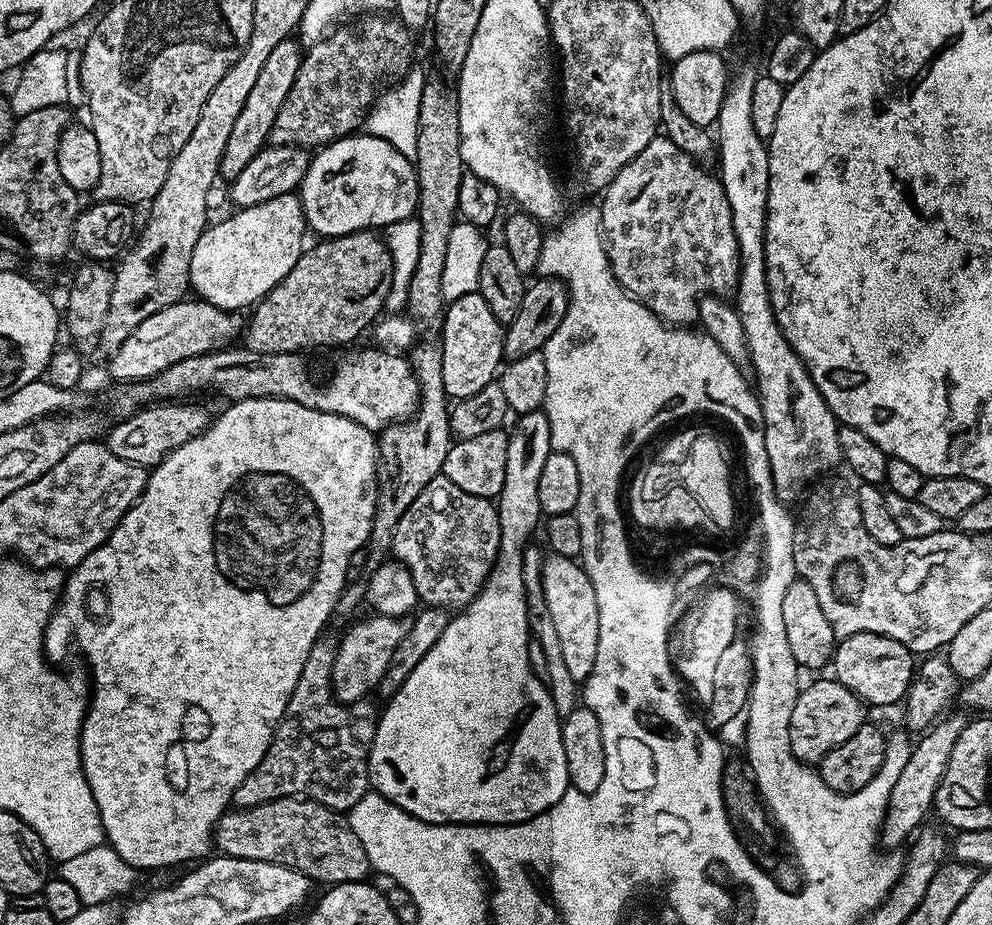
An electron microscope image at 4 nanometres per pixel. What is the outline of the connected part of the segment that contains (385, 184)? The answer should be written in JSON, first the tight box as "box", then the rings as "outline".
{"box":[298,134,420,238],"outline":[[[369,134],[342,136],[319,149],[309,159],[308,169],[298,189],[298,195],[301,206],[304,207],[307,227],[312,232],[316,231],[317,237],[320,238],[380,230],[376,228],[387,230],[394,224],[413,219],[420,206],[420,187],[415,163],[404,157],[390,142]]]}

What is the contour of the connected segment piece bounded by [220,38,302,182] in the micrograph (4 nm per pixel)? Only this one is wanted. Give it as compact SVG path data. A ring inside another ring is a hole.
M292 38L283 40L274 46L274 50L270 50L270 58L266 58L262 71L258 73L258 82L254 82L250 95L246 97L246 106L242 106L242 114L238 114L238 119L234 122L234 130L222 154L220 176L226 178L225 181L236 180L238 174L242 174L242 170L246 170L246 166L250 166L253 158L269 143L274 118L278 110L282 110L282 102L286 102L286 94L290 94L290 86L294 86L294 78L300 69L302 48L294 41Z

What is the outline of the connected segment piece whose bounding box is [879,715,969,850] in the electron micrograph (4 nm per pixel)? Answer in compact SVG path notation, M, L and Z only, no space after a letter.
M967 715L947 716L937 719L936 723L913 743L910 762L906 762L901 776L898 777L898 783L890 792L888 812L884 815L884 824L880 828L879 838L879 843L883 847L884 844L888 847L885 849L896 850L904 839L907 841L927 821L924 819L927 818L928 812L930 816L933 811L936 791L942 782L942 774L946 774L946 762L950 758L950 750L954 750L954 742L958 742L958 734L962 734L962 730L969 721Z

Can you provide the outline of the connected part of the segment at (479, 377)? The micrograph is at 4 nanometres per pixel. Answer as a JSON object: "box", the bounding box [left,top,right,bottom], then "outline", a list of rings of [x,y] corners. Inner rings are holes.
{"box":[438,291,505,401],"outline":[[[479,291],[462,294],[462,298],[445,307],[438,343],[442,350],[444,393],[449,398],[453,401],[470,398],[470,394],[478,394],[482,386],[497,379],[504,360],[504,329],[505,325],[494,318],[494,310],[486,306],[486,298],[482,298]]]}

